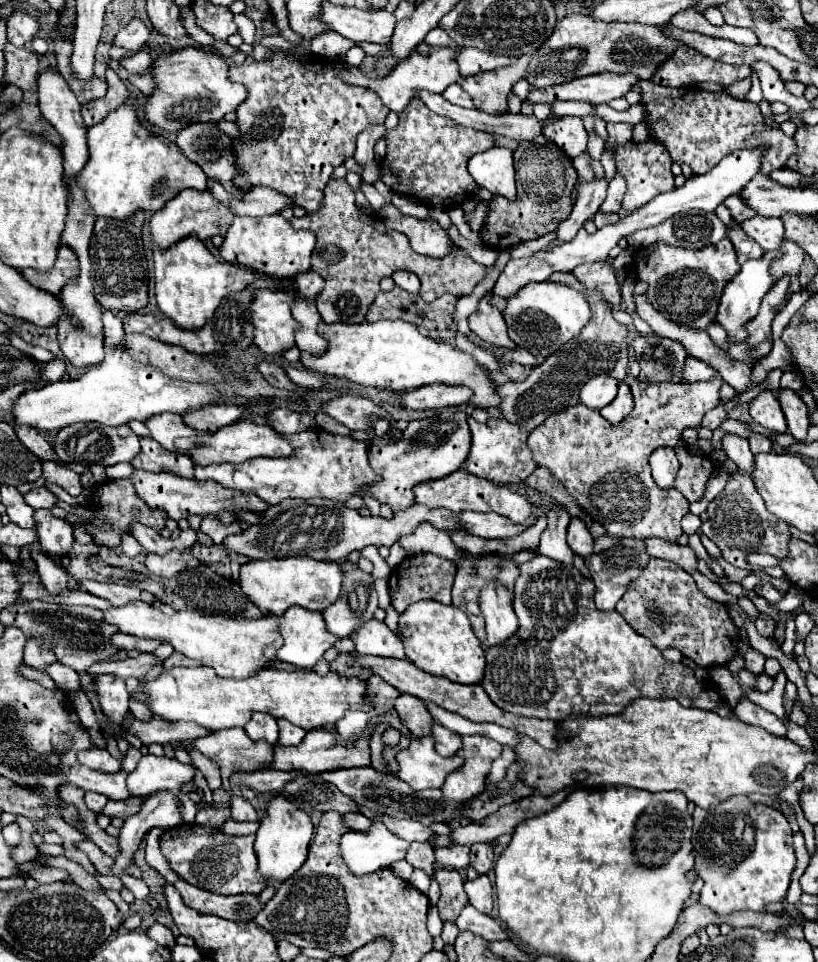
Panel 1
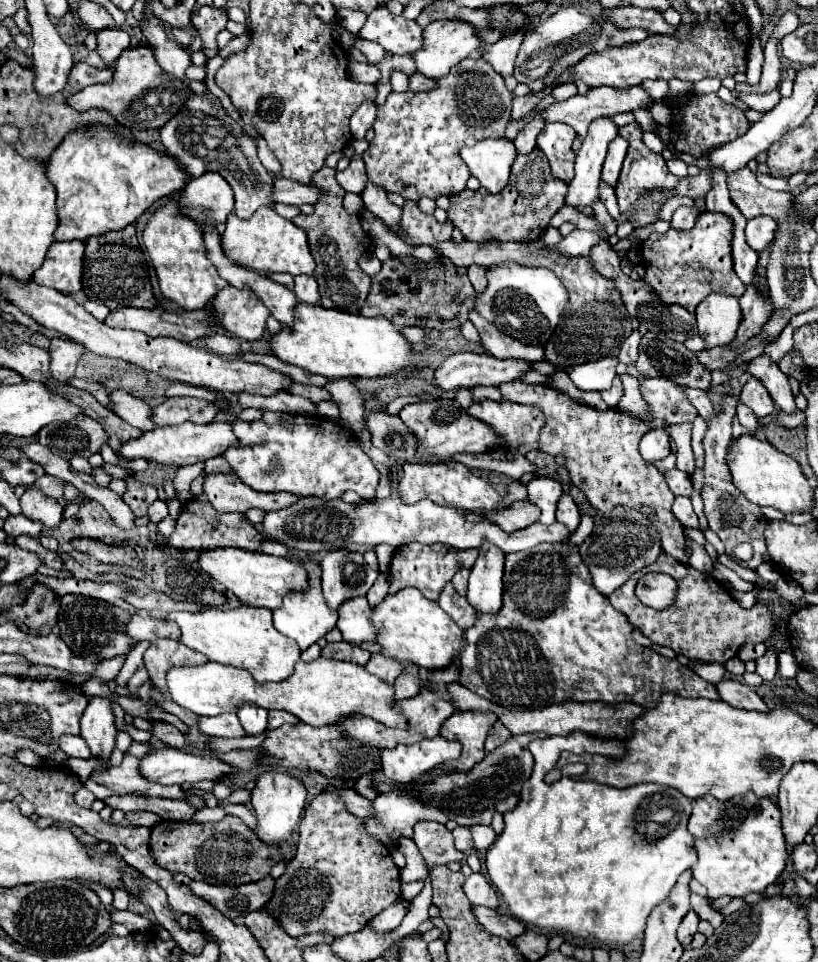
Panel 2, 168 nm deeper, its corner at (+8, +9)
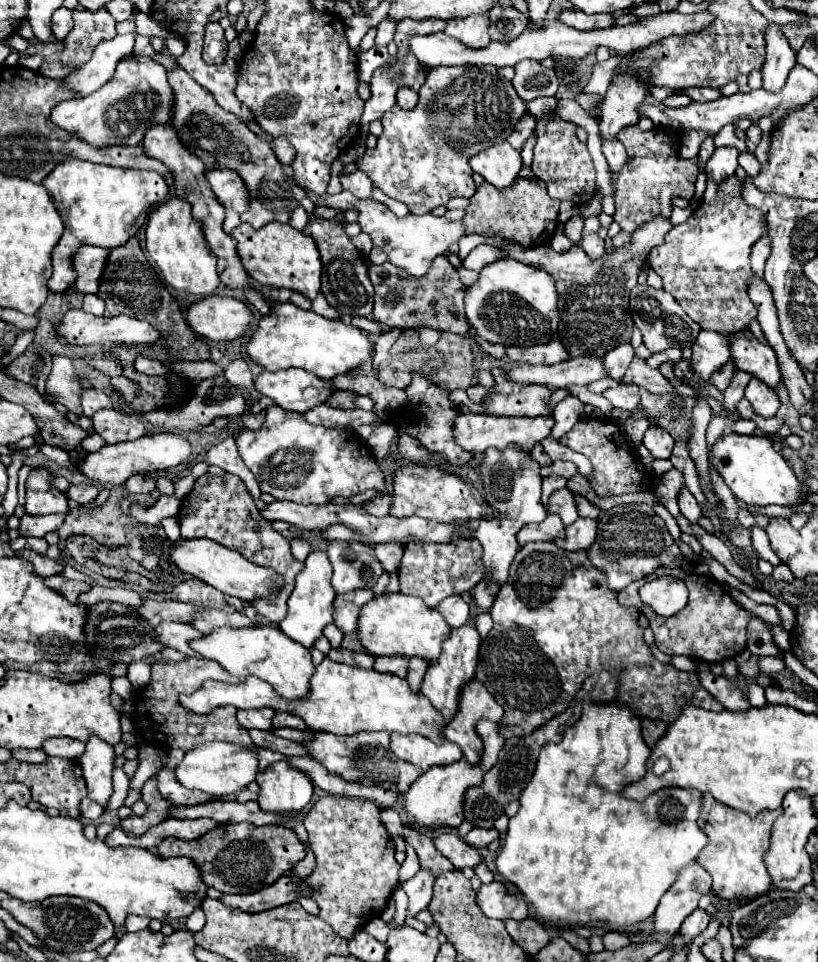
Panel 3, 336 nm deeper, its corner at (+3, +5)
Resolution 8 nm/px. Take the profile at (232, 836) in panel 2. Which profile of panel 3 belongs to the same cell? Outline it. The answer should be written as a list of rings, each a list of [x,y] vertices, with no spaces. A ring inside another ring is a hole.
[[[249,822],[217,826],[197,840],[179,840],[165,838],[157,846],[161,858],[187,856],[201,872],[201,880],[227,894],[245,894],[273,884],[279,876],[289,872],[303,856],[305,848],[297,840],[297,834],[287,826],[255,826]]]

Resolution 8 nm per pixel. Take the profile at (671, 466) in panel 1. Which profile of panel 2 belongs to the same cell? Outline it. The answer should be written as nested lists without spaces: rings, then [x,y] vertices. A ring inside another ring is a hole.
[[[664,428],[648,430],[640,440],[640,454],[646,462],[662,460],[670,454],[670,436]]]

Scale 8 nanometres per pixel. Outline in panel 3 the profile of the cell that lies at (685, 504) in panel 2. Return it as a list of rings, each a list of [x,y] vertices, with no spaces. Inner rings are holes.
[[[685,490],[685,494],[679,494],[679,510],[691,524],[697,524],[701,518],[701,508],[689,490]]]

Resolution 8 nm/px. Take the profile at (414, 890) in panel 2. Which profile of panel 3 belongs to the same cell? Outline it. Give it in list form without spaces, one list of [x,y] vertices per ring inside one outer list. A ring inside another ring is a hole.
[[[403,826],[403,836],[401,836],[407,844],[411,844],[419,856],[419,864],[423,870],[439,876],[441,872],[453,870],[451,862],[433,846],[431,838],[427,834],[421,834],[419,830],[413,830],[411,826]]]

